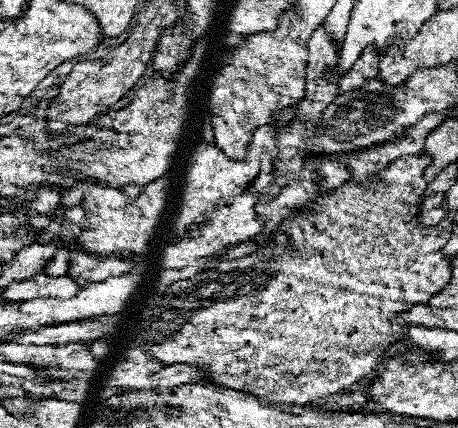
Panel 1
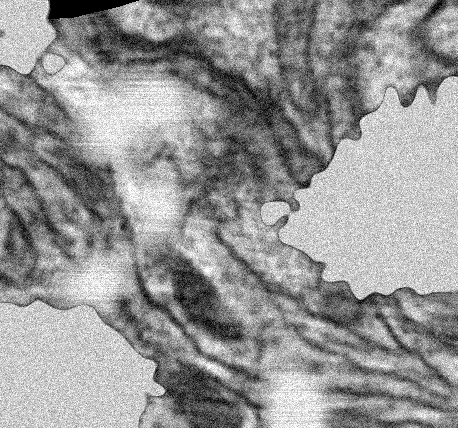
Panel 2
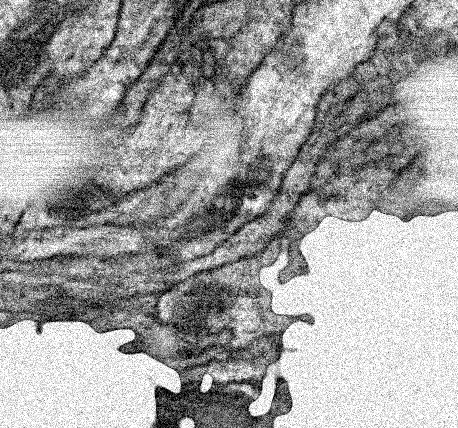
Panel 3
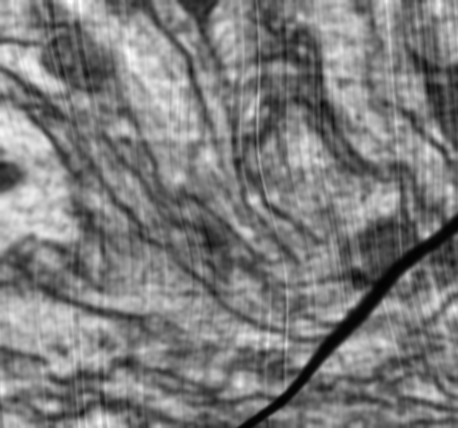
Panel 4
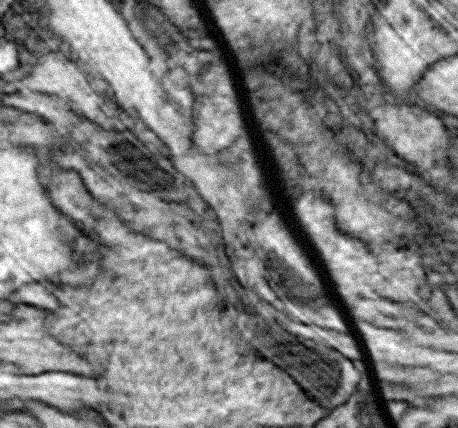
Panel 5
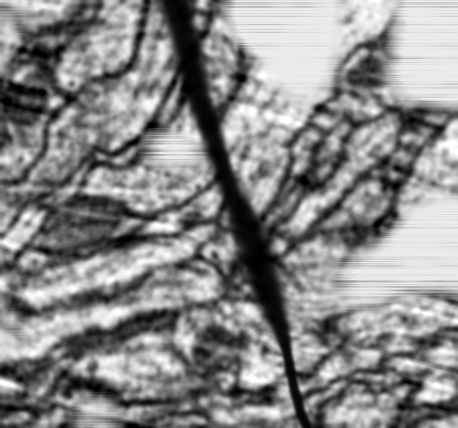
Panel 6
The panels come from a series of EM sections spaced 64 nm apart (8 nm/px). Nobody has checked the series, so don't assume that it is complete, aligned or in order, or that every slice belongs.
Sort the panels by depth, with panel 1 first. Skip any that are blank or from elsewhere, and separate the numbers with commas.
1, 5, 2, 3, 6, 4

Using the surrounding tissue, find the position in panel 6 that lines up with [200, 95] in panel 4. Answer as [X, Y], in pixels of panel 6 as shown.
[240, 85]

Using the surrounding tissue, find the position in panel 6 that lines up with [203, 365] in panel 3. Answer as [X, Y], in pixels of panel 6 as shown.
[209, 408]

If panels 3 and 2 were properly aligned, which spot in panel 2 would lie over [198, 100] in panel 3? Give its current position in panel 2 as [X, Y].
[230, 196]

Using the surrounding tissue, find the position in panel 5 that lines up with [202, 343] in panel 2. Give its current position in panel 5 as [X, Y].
[293, 314]

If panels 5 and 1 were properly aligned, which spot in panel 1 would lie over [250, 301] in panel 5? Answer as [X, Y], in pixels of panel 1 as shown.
[255, 239]

